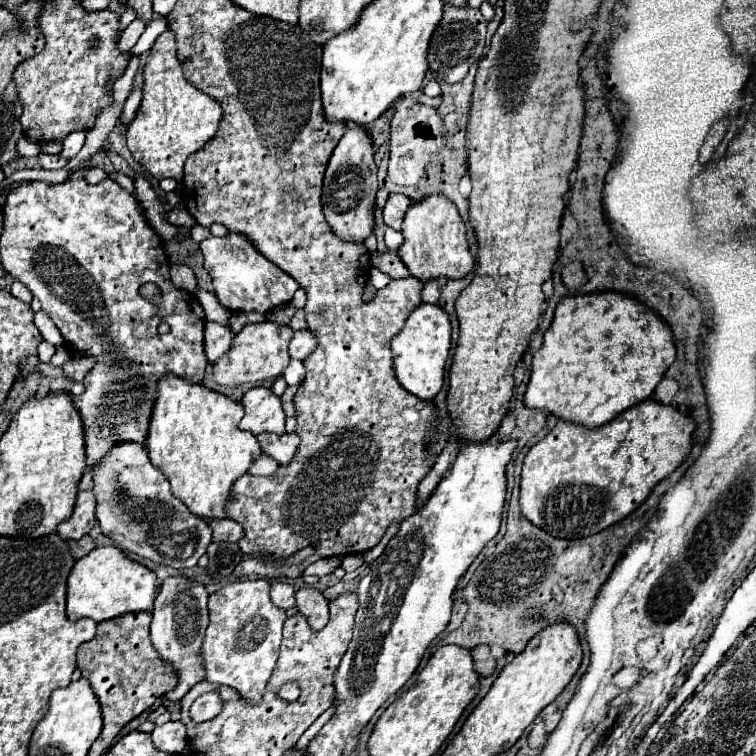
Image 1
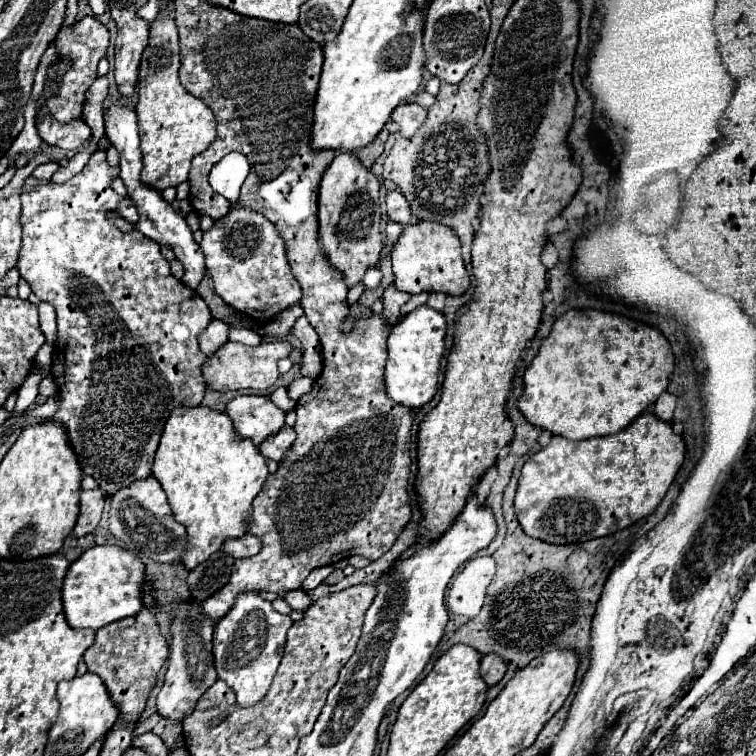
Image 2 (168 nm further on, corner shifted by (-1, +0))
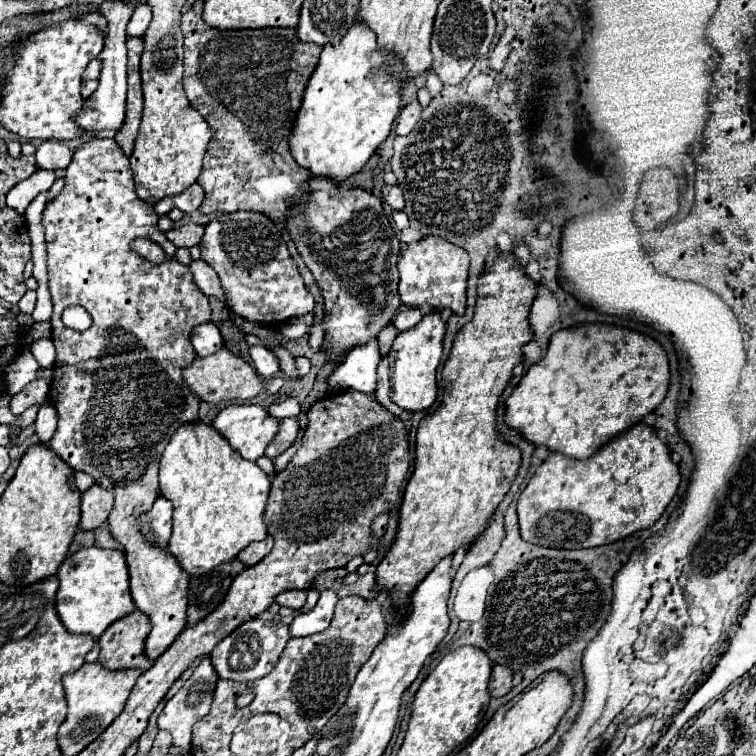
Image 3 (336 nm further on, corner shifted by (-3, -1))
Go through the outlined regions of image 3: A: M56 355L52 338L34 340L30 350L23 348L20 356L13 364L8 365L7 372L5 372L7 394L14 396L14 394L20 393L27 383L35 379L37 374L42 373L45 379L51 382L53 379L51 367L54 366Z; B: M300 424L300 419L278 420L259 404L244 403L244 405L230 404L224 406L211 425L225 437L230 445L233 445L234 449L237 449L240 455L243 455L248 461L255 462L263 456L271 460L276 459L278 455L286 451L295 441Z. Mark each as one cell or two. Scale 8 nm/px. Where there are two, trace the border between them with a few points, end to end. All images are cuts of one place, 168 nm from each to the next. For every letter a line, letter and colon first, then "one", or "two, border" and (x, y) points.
A: two, border (30, 349), (31, 355), (42, 367), (50, 368)
B: two, border (280, 420), (275, 437), (264, 451), (265, 455)

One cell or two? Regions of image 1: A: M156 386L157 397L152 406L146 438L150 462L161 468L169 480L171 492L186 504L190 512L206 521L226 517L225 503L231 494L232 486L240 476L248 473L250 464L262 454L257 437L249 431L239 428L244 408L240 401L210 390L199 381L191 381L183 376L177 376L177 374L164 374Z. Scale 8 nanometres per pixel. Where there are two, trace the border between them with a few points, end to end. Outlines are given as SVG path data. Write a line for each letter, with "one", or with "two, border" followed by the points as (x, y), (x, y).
A: one

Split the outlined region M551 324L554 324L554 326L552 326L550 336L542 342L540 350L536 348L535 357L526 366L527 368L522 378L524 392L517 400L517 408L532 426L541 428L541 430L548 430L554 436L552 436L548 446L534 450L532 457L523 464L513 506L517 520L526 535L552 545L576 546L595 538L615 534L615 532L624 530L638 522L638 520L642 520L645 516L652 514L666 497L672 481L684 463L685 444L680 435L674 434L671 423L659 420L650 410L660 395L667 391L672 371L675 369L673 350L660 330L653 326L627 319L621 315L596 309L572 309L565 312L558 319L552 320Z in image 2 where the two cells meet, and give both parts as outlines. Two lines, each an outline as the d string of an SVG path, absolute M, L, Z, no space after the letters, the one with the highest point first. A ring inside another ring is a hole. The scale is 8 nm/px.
M572 309L565 312L563 316L558 317L558 319L552 320L552 332L550 336L542 342L540 350L536 348L535 357L531 360L531 363L526 366L522 382L523 384L523 394L517 400L517 408L524 415L524 418L532 424L541 428L541 430L548 430L550 434L562 436L568 440L579 441L586 440L588 438L596 438L600 436L609 436L609 434L616 434L620 430L627 428L633 420L636 420L640 414L652 409L656 400L660 397L662 393L667 391L668 385L671 380L672 371L675 369L675 357L673 350L666 340L660 330L654 328L653 326L644 325L643 323L636 322L632 319L627 319L621 315L611 314L607 312L602 312L599 310L575 310Z
M647 410L627 428L609 436L579 441L552 436L550 444L534 450L521 469L513 506L524 533L552 545L576 546L615 534L652 514L666 497L685 459L683 438L672 430L671 423L659 420L652 410Z

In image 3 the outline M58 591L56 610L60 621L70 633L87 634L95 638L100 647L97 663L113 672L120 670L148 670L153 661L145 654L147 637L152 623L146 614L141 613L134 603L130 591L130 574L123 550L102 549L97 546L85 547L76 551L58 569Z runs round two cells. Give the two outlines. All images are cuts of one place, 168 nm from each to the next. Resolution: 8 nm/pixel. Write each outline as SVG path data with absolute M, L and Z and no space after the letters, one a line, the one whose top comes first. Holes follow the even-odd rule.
M85 547L66 557L57 576L56 610L70 633L91 635L97 641L110 625L137 609L131 596L130 574L123 550Z
M138 608L127 617L115 621L115 624L110 625L96 641L100 647L97 663L113 672L151 669L153 661L145 654L145 644L150 630L152 630L152 623L149 617L141 613Z

